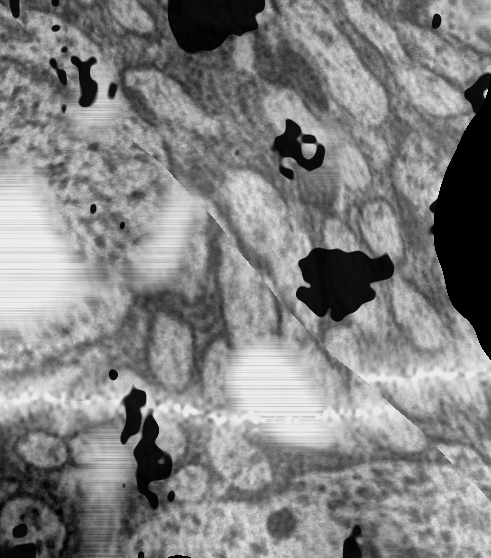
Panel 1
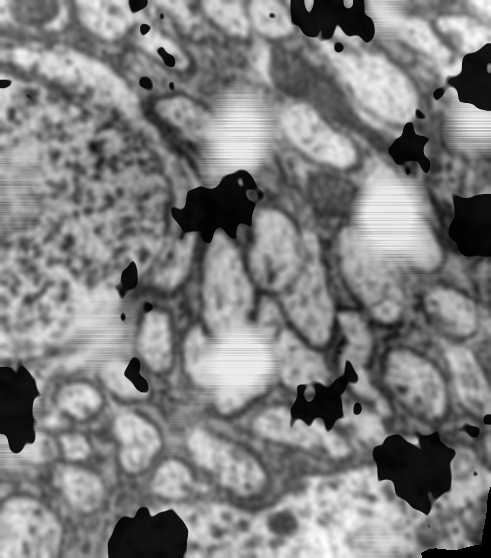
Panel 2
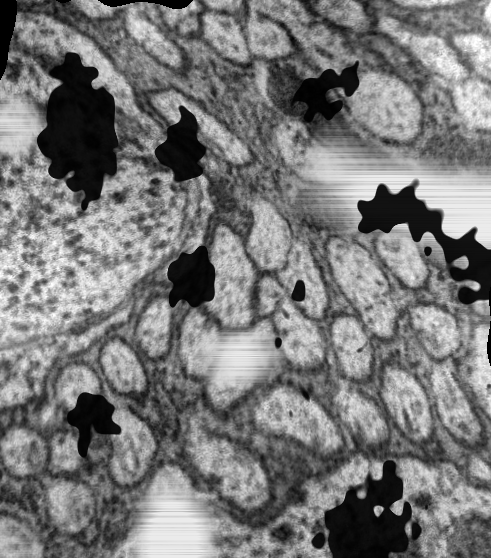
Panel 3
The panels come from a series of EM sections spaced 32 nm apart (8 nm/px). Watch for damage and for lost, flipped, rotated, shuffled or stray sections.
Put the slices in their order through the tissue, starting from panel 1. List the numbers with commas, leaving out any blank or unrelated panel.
1, 2, 3

